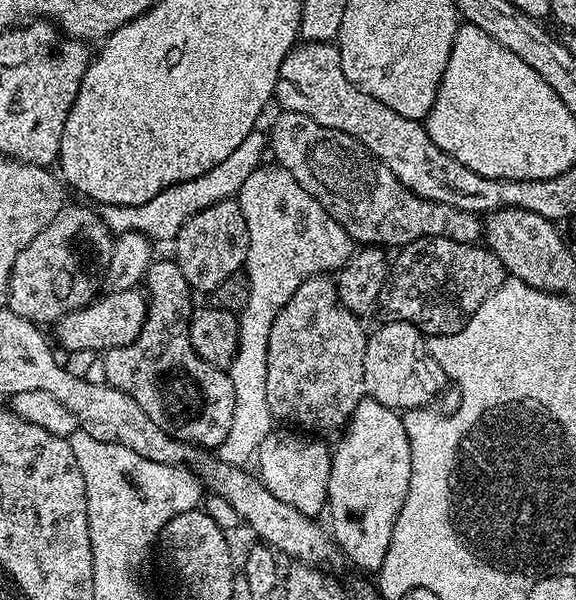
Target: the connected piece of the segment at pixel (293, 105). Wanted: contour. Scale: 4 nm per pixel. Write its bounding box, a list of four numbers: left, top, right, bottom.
[274,41,428,175]

